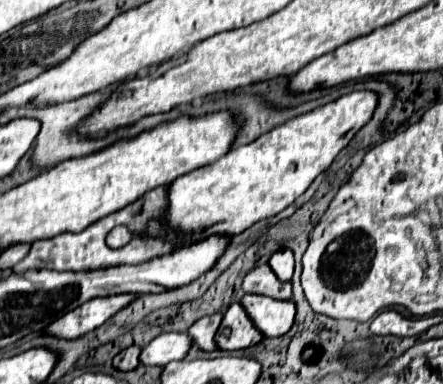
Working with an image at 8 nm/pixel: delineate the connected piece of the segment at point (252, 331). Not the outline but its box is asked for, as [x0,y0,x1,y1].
[215,301,264,351]

